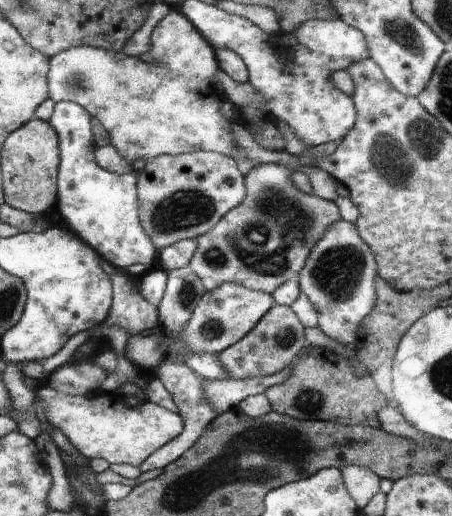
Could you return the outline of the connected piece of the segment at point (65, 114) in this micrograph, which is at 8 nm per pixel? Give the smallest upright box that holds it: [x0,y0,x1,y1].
[48,101,156,269]

